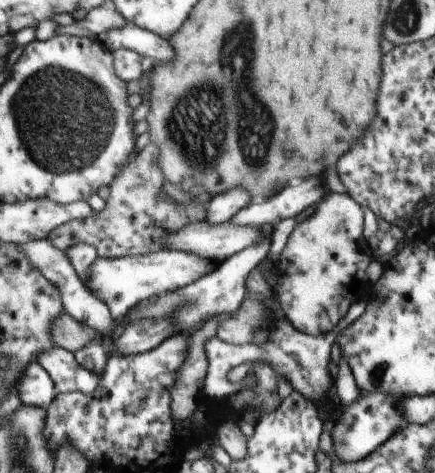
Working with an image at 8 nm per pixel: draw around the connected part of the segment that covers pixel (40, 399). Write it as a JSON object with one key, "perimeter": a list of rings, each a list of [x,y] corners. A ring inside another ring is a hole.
{"perimeter":[[[32,361],[25,367],[25,373],[18,381],[18,395],[23,405],[46,410],[57,391],[48,372],[38,362]]]}

